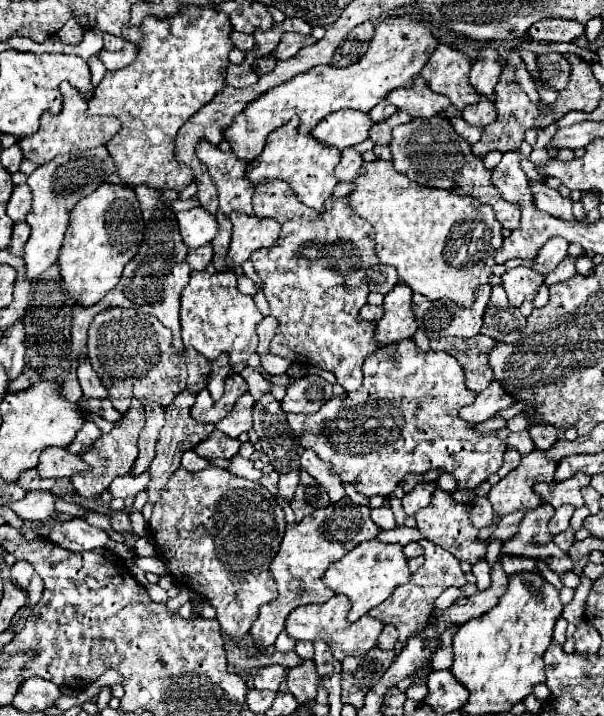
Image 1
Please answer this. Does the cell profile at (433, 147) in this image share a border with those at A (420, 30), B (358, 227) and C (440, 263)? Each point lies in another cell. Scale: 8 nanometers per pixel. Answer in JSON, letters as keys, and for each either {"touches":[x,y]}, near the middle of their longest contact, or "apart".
{"A":"apart","B":"apart","C":{"touches":[448,190]}}

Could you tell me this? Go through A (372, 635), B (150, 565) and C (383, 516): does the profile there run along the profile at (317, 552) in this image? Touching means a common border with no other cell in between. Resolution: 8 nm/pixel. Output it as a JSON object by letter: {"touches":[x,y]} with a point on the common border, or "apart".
{"A":{"touches":[306,604]},"B":"apart","C":{"touches":[373,521]}}

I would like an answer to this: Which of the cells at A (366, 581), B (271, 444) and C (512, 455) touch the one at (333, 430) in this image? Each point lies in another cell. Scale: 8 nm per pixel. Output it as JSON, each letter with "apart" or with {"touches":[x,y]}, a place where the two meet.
{"A":"apart","B":{"touches":[293,432]},"C":{"touches":[502,460]}}

